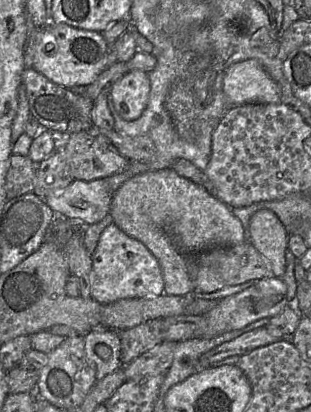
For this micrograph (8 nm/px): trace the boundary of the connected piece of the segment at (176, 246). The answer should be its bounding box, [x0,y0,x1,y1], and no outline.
[110,168,246,296]

